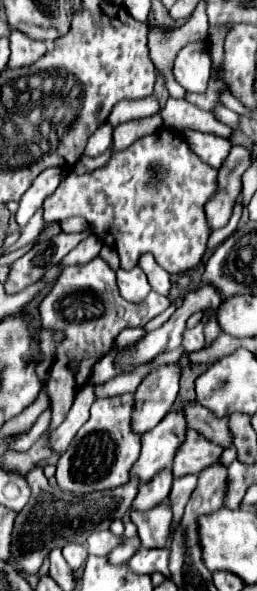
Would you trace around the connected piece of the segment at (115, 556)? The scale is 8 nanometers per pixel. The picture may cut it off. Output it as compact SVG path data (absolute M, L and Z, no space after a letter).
M138 536L136 538L130 538L122 544L118 544L110 554L108 554L108 560L114 562L114 564L120 564L120 562L126 562L132 558L132 554L136 554L136 550L140 548L140 540Z

